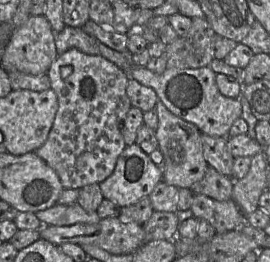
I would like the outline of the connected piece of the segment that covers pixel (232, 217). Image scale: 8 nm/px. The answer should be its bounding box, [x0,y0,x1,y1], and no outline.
[191,195,246,234]

